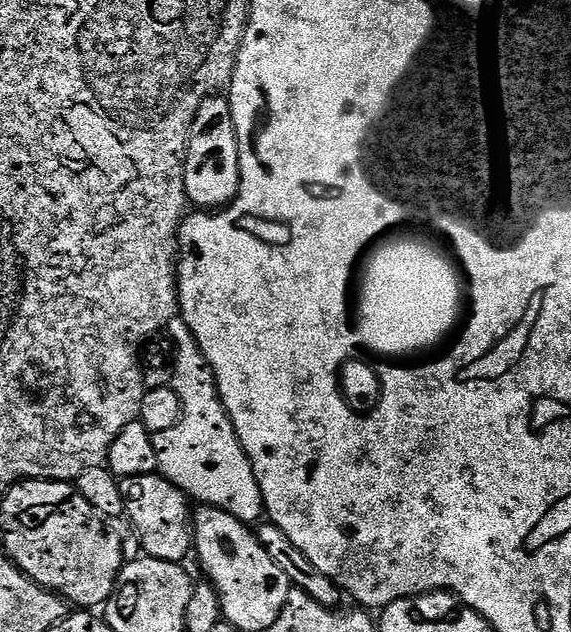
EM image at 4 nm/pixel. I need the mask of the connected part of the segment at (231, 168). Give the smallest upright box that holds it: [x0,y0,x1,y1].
[186,94,239,210]

